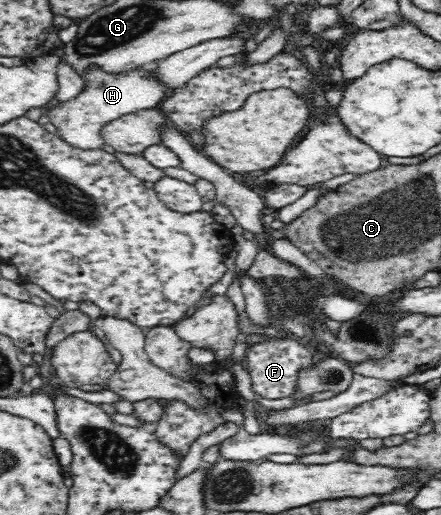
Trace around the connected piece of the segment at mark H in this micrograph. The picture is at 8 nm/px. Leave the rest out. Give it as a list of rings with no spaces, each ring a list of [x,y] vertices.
[[[88,65],[88,71],[80,75],[84,80],[84,91],[78,97],[49,106],[44,113],[56,126],[58,136],[72,147],[84,150],[100,148],[104,125],[140,110],[158,108],[159,103],[171,93],[172,89],[167,89],[165,83],[149,73],[148,67],[138,67],[126,73],[106,73],[97,65]]]

